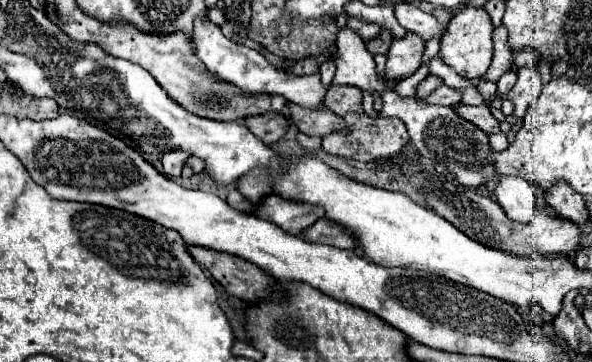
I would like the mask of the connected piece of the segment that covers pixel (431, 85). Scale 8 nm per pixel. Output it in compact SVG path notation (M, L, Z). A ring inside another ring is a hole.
M429 74L419 86L417 86L417 98L425 98L425 96L429 96L433 90L437 90L439 86L443 86L443 80L439 78L439 76L433 76L433 74Z

